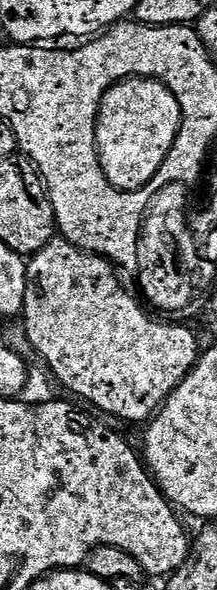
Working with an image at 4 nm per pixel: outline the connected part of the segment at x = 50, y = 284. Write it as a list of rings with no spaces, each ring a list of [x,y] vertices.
[[[56,235],[52,238],[51,244],[45,246],[43,250],[39,250],[34,256],[27,261],[27,286],[25,287],[25,303],[23,304],[23,312],[21,314],[21,322],[27,328],[27,341],[43,356],[43,361],[49,368],[55,372],[55,377],[68,389],[71,393],[76,393],[83,401],[88,401],[91,405],[96,405],[103,413],[108,413],[111,417],[120,417],[123,421],[140,421],[146,423],[158,413],[159,408],[163,406],[163,402],[167,400],[180,383],[182,383],[185,375],[191,368],[195,366],[196,361],[201,356],[201,344],[183,325],[170,325],[167,321],[158,321],[142,304],[131,298],[132,294],[121,282],[119,282],[119,274],[114,265],[110,261],[106,261],[103,257],[98,257],[92,253],[79,249],[76,245],[70,245],[64,241],[62,237]]]

